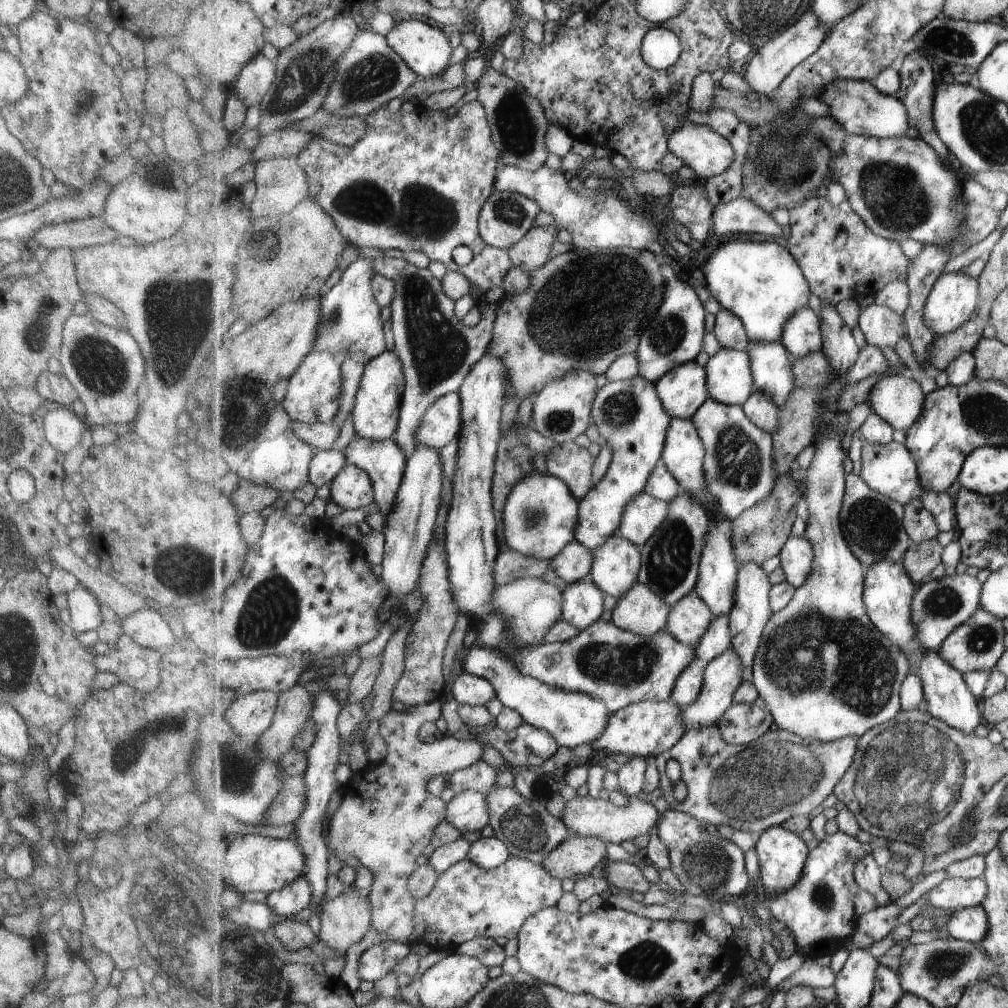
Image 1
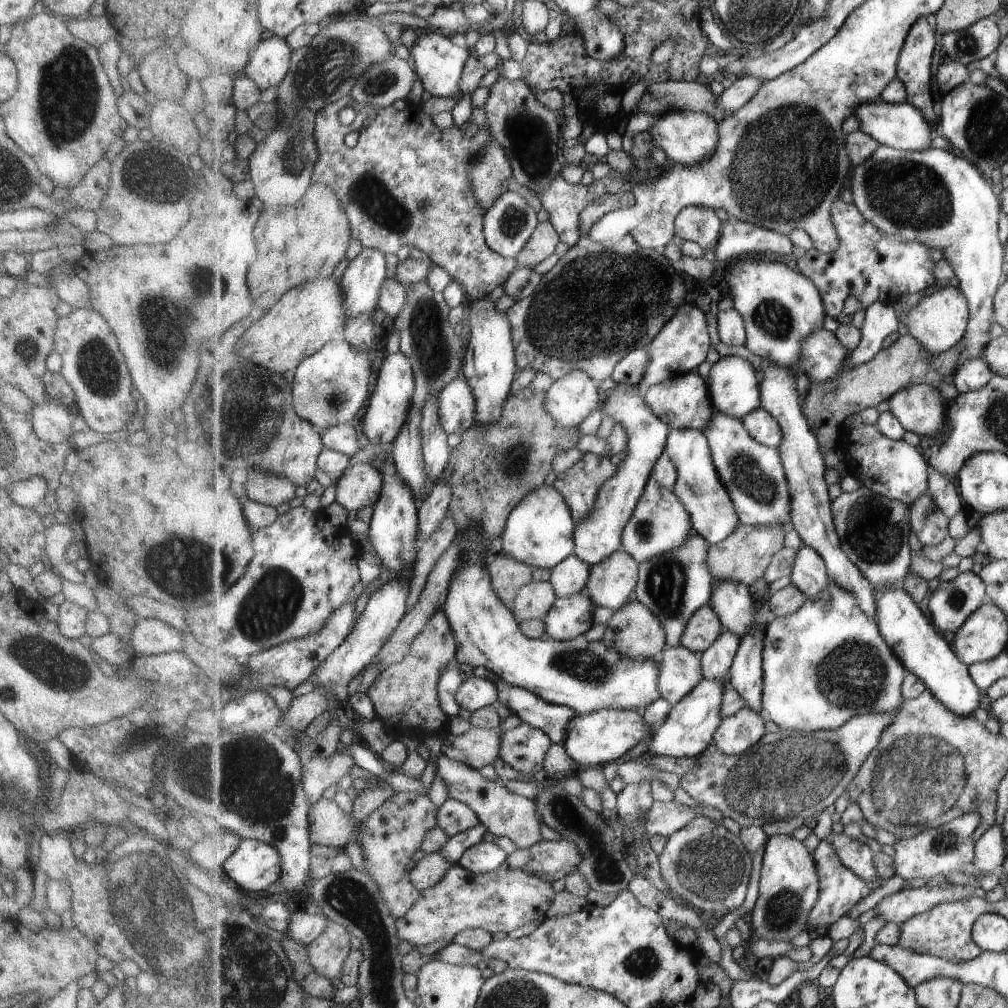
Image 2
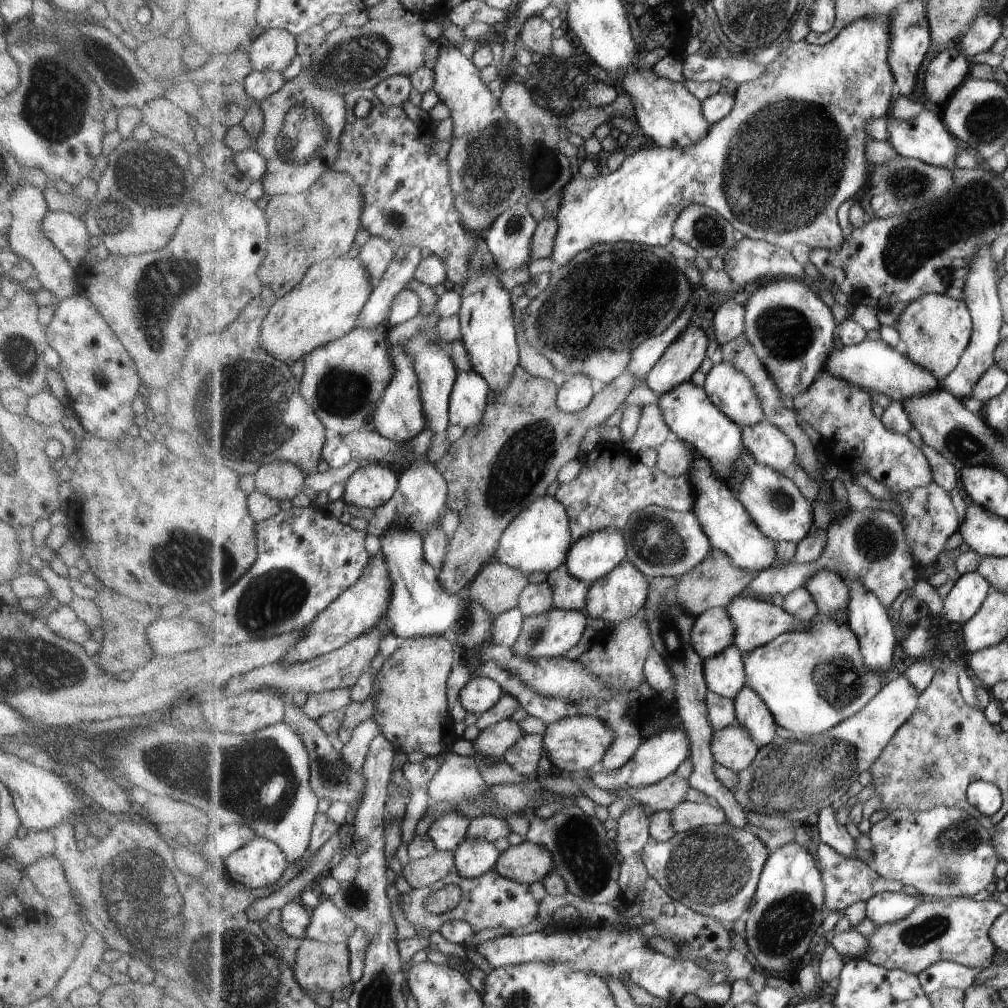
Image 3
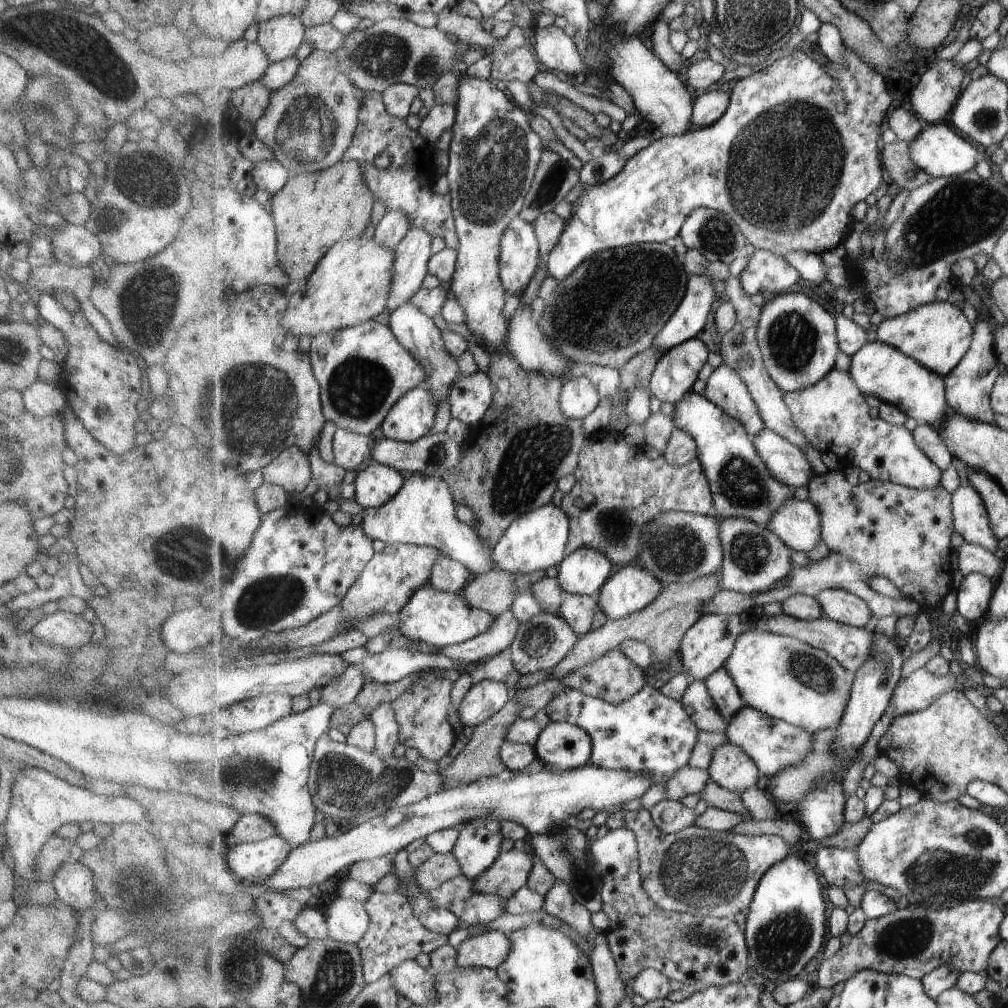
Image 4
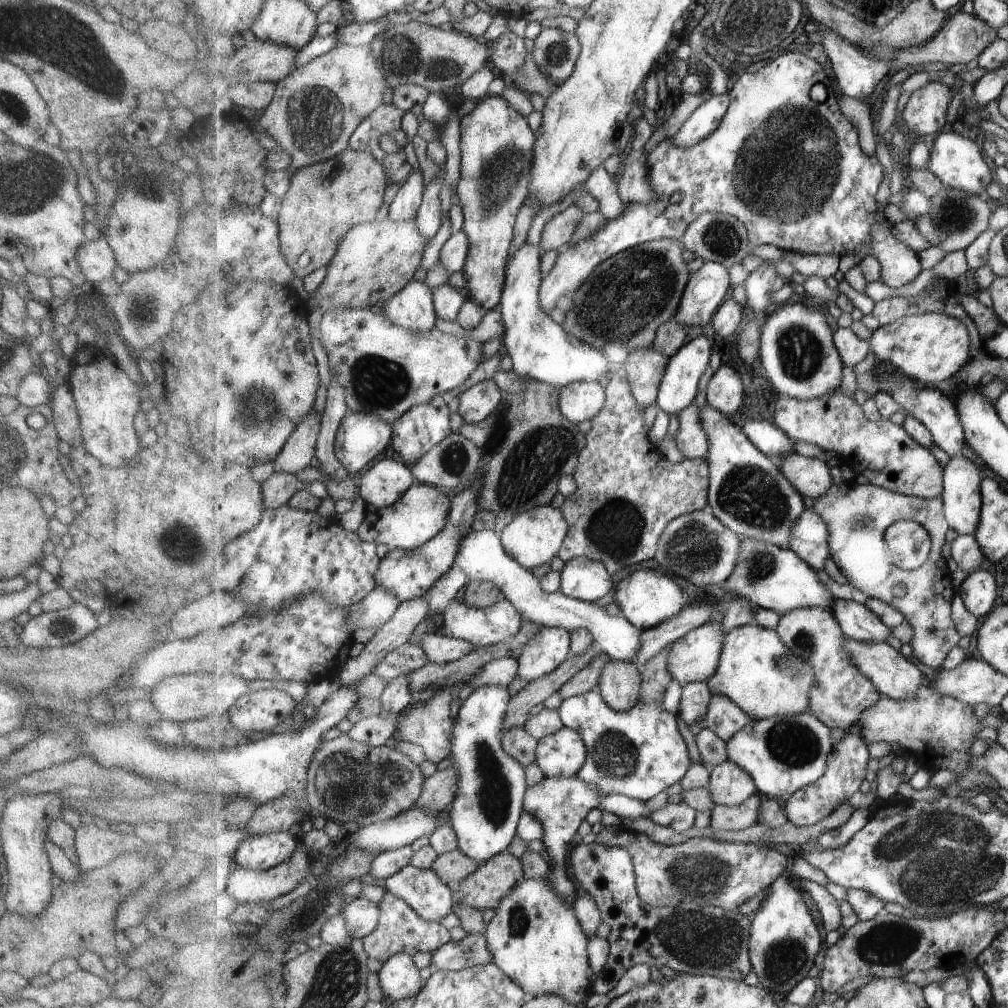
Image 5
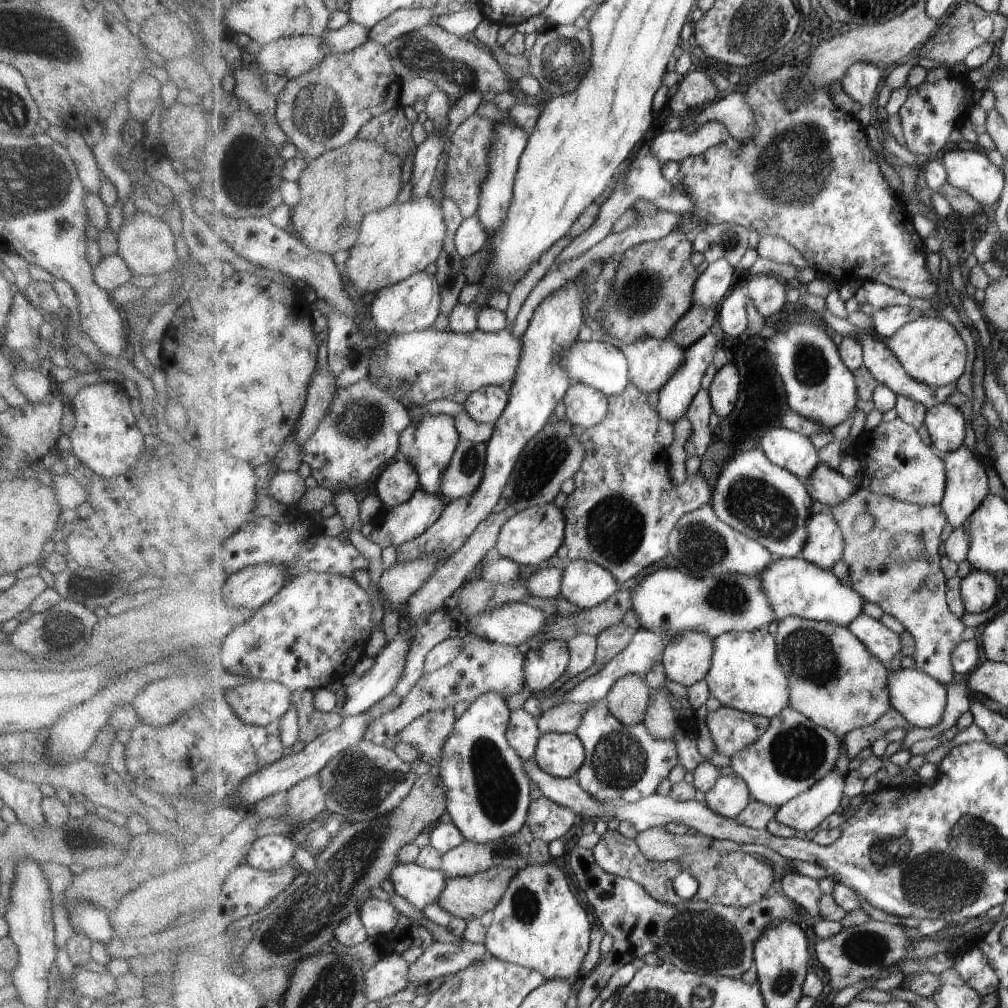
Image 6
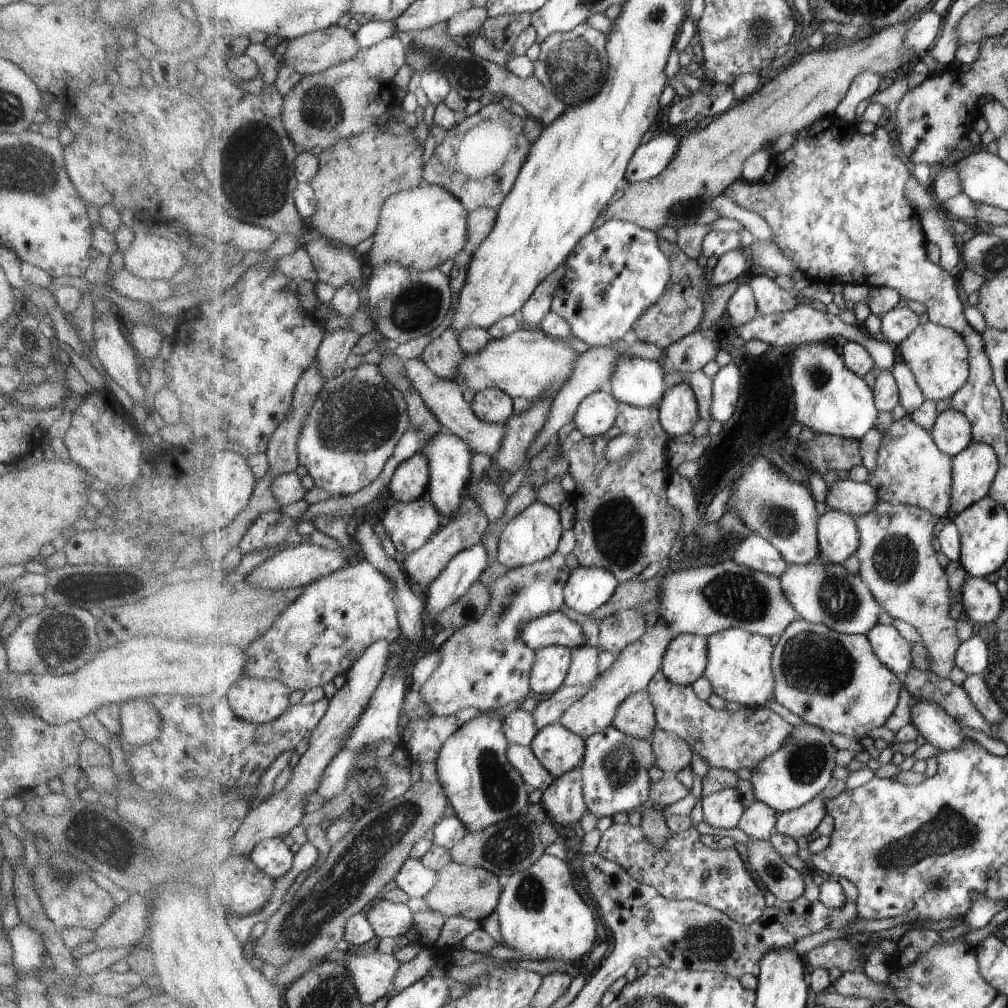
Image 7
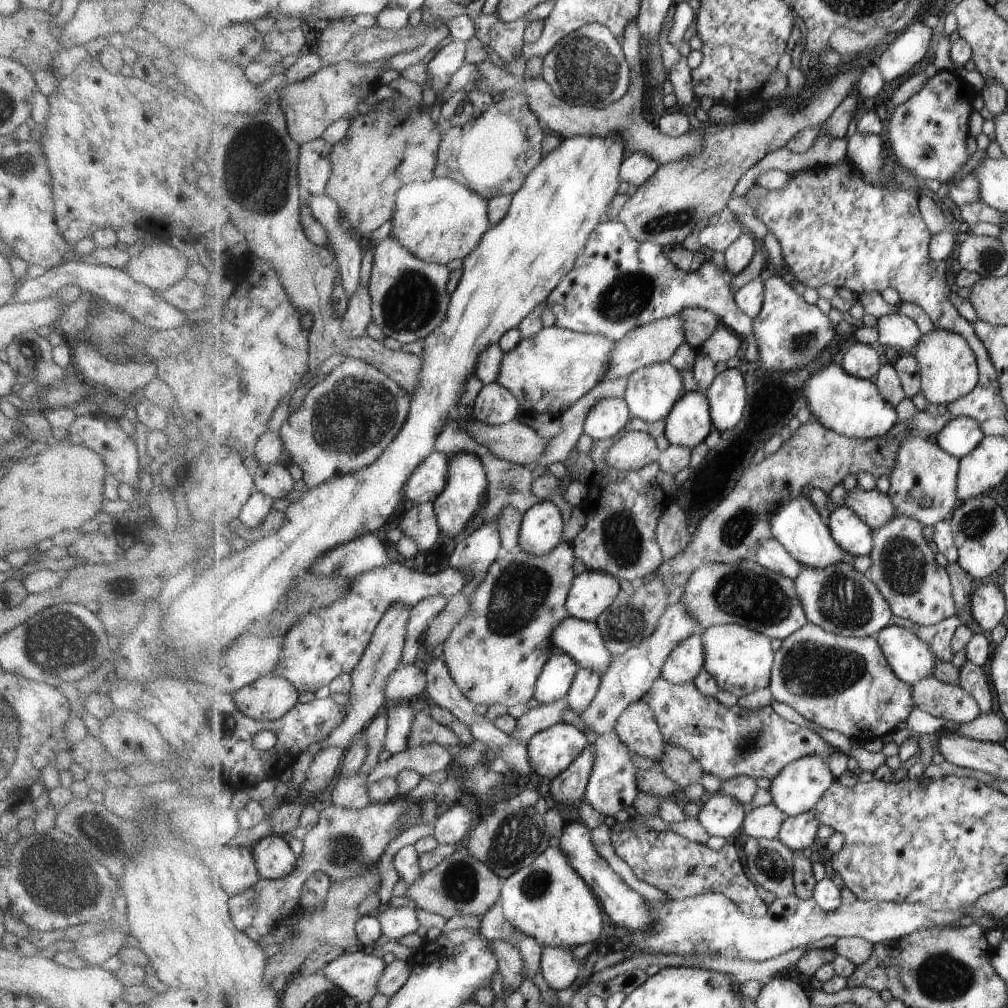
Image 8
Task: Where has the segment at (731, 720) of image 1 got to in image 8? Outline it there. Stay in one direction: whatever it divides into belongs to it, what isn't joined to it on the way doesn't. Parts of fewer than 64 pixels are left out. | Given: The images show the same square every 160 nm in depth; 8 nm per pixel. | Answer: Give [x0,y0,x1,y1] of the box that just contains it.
[697,792,748,838]

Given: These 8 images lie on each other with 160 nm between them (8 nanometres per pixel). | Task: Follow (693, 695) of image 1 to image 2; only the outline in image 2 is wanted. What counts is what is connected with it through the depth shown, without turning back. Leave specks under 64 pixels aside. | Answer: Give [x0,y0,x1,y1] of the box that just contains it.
[656,647,705,706]

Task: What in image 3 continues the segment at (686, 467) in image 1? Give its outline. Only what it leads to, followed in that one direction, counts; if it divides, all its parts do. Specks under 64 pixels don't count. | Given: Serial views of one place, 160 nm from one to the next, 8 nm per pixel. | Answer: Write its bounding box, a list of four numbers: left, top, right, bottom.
[690,448,777,572]

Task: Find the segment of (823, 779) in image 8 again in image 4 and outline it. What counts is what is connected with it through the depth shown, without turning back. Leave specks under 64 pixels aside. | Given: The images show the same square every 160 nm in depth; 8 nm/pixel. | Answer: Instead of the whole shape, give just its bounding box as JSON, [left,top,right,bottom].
[726,704,815,778]

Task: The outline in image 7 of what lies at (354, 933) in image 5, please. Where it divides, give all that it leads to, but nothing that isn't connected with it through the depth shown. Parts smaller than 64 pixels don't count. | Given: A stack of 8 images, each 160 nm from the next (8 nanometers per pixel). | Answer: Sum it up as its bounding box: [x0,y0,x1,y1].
[367,898,414,939]

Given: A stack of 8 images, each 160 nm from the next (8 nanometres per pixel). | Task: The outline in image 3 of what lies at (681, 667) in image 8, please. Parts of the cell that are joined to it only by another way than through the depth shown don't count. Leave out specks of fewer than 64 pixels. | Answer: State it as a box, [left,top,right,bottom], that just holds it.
[692,607,736,660]

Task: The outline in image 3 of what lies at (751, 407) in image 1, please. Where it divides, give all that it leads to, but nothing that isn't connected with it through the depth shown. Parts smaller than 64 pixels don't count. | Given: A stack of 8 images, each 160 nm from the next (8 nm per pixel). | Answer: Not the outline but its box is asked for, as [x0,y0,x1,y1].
[744,421,797,473]

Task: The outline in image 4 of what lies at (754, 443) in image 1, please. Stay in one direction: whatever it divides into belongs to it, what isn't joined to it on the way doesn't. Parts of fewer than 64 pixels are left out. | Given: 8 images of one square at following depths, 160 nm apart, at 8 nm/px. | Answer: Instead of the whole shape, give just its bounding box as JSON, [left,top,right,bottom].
[765,497,824,553]

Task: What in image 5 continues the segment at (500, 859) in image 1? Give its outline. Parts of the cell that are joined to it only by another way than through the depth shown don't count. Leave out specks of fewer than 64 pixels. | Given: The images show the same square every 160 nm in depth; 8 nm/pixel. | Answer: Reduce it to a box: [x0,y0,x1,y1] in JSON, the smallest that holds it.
[447,685,529,863]

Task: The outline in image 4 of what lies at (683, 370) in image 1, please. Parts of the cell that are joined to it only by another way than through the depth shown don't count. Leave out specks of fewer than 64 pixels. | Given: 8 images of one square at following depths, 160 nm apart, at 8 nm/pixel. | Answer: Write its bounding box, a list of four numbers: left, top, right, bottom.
[673,391,795,526]

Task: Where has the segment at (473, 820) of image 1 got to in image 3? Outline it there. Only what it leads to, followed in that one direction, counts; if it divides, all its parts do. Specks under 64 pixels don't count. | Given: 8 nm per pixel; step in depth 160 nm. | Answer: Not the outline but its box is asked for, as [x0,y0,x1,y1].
[428,811,471,851]

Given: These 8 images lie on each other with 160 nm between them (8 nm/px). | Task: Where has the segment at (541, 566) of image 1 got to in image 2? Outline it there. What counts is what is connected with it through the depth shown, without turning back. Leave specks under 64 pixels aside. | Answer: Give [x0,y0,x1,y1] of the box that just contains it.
[488,553,535,606]

